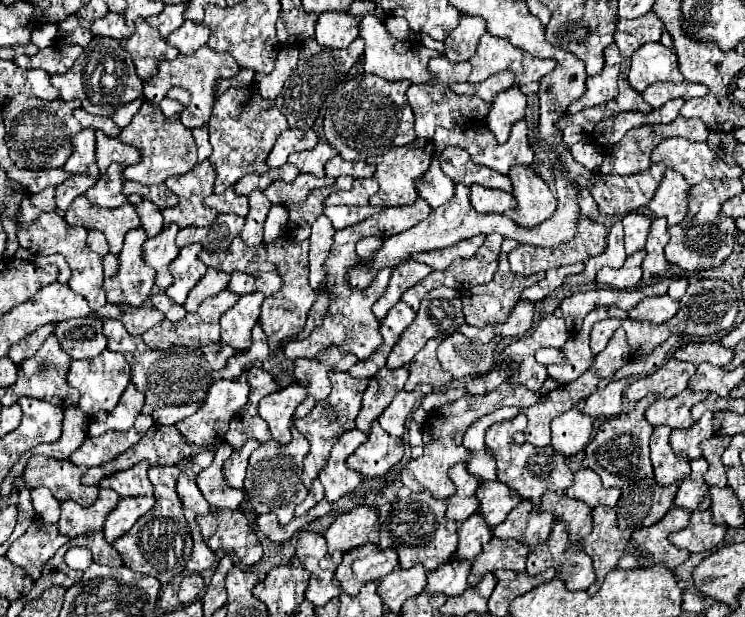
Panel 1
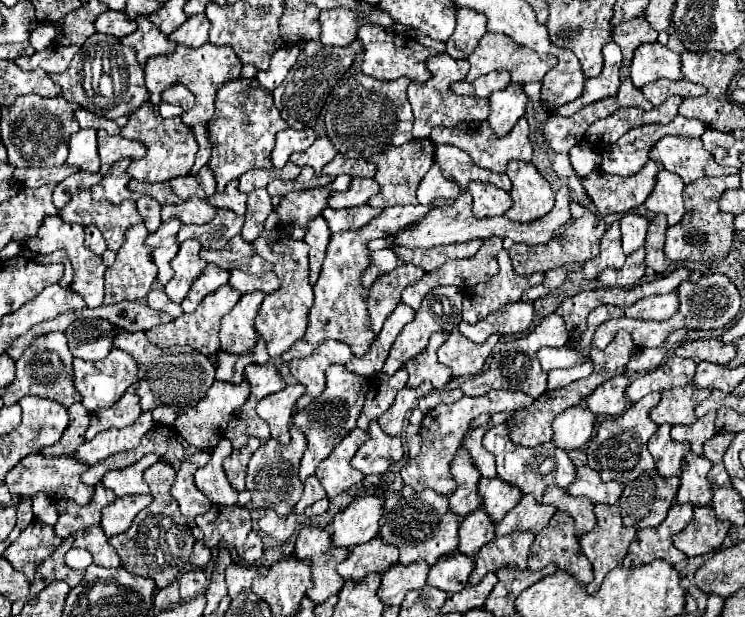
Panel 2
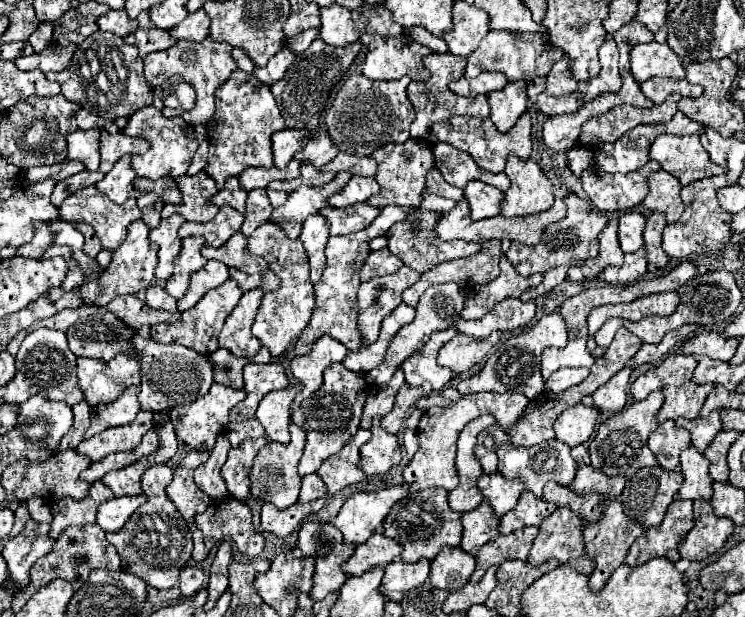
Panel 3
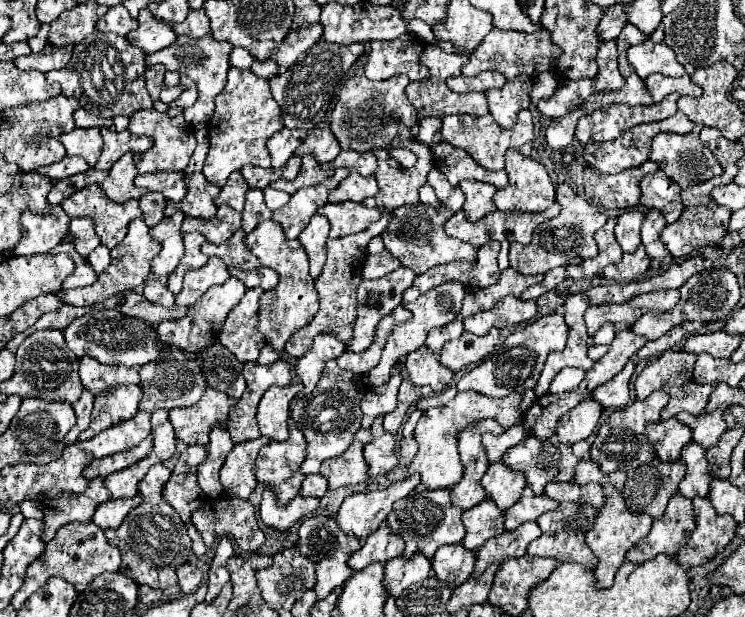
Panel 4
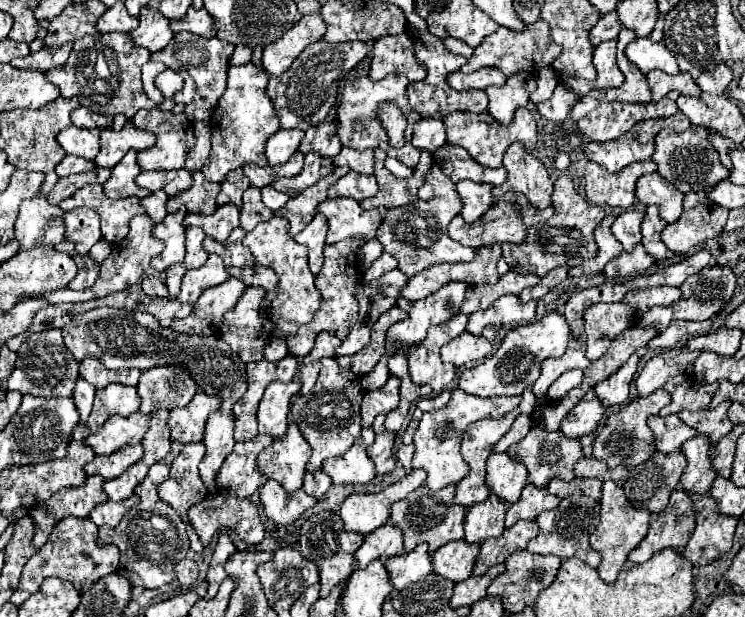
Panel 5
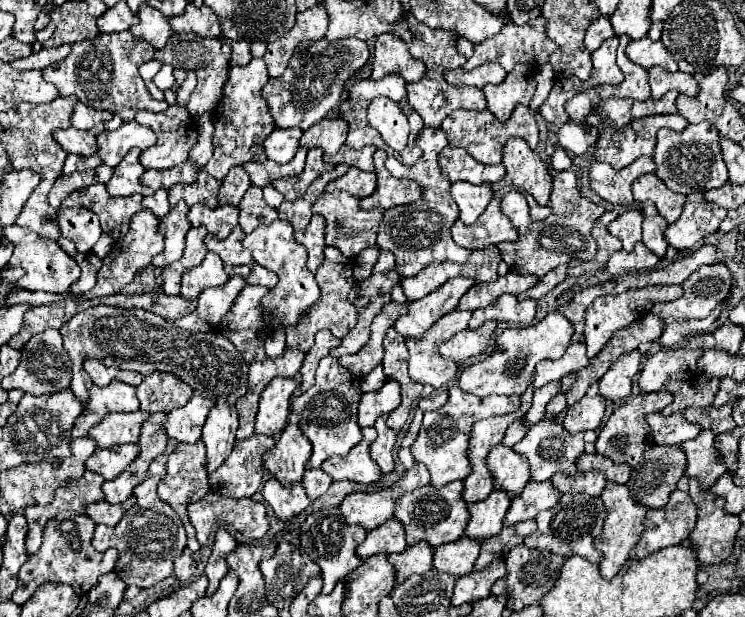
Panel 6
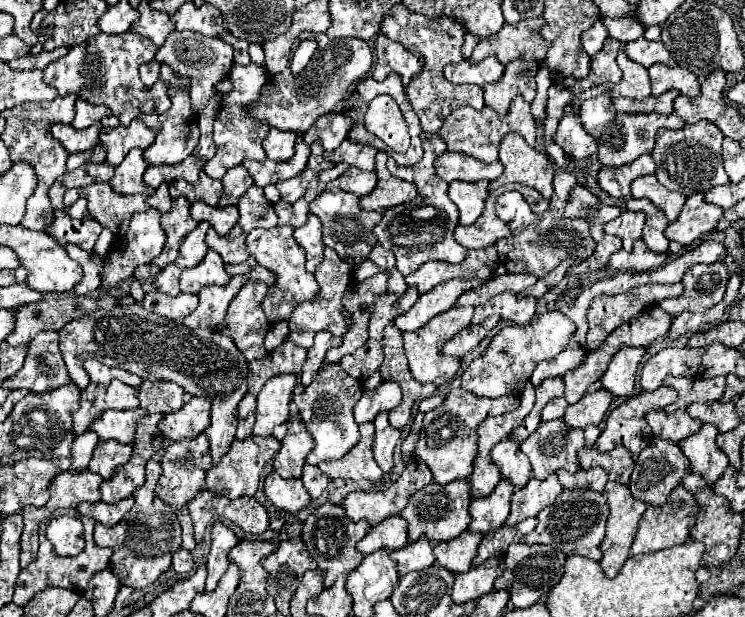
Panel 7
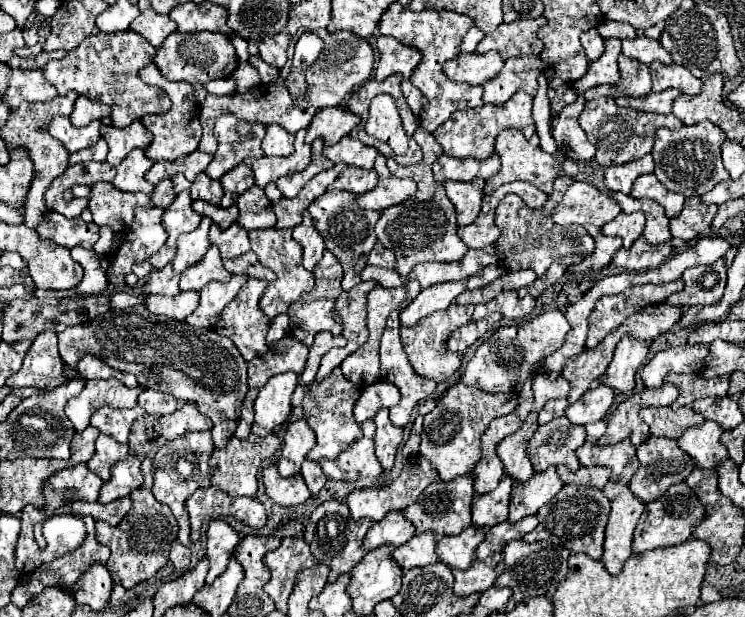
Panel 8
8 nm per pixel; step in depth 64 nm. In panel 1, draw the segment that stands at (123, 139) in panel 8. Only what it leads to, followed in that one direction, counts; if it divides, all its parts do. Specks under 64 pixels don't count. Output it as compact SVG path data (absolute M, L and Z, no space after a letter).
M96 132L96 160L100 166L100 174L104 174L108 170L108 166L112 162L118 162L122 166L130 166L140 162L140 150L120 142L118 138L108 138L102 132Z

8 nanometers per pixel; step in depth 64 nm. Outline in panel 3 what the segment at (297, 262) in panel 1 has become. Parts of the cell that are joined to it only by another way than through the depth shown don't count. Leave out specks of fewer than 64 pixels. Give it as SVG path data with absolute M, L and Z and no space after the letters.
M266 222L264 226L258 226L252 238L248 238L248 250L268 262L268 266L278 274L280 288L274 292L264 294L256 322L252 326L252 334L270 350L274 358L284 354L292 342L298 338L298 334L308 326L312 308L314 308L314 288L308 276L308 256L300 240L290 240L280 226L274 222Z

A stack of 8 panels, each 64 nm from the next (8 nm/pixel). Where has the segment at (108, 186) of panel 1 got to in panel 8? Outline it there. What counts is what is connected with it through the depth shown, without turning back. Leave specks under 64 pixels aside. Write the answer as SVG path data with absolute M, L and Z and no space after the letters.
M132 150L120 164L118 172L112 180L114 186L118 186L124 192L144 192L150 194L154 190L154 184L144 180L144 174L150 170L154 162L144 154L144 150Z

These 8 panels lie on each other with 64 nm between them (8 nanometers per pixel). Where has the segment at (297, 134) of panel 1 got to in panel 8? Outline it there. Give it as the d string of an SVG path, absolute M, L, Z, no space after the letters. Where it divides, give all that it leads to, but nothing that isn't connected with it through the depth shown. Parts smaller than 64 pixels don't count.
M268 124L262 150L266 156L288 156L294 150L294 134L288 134L282 126Z

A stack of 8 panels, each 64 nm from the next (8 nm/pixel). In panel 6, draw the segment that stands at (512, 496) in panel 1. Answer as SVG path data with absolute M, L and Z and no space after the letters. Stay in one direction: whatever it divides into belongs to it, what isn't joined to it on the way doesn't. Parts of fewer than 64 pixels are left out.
M498 444L490 450L488 468L494 474L496 488L506 490L512 496L520 494L520 490L524 490L530 480L528 460L504 444Z

